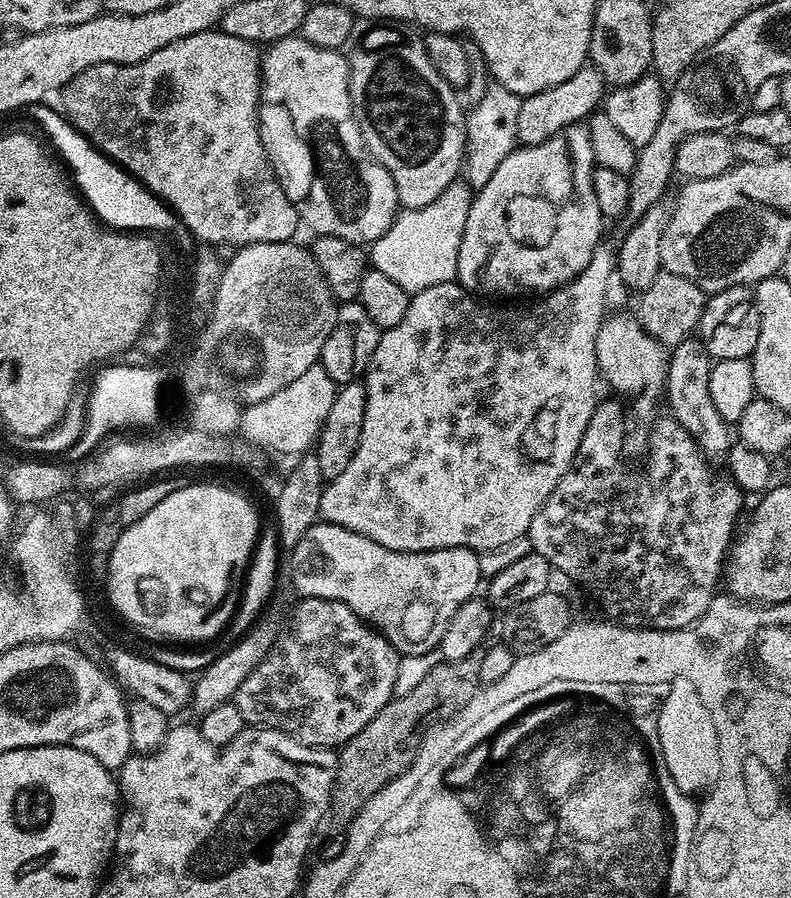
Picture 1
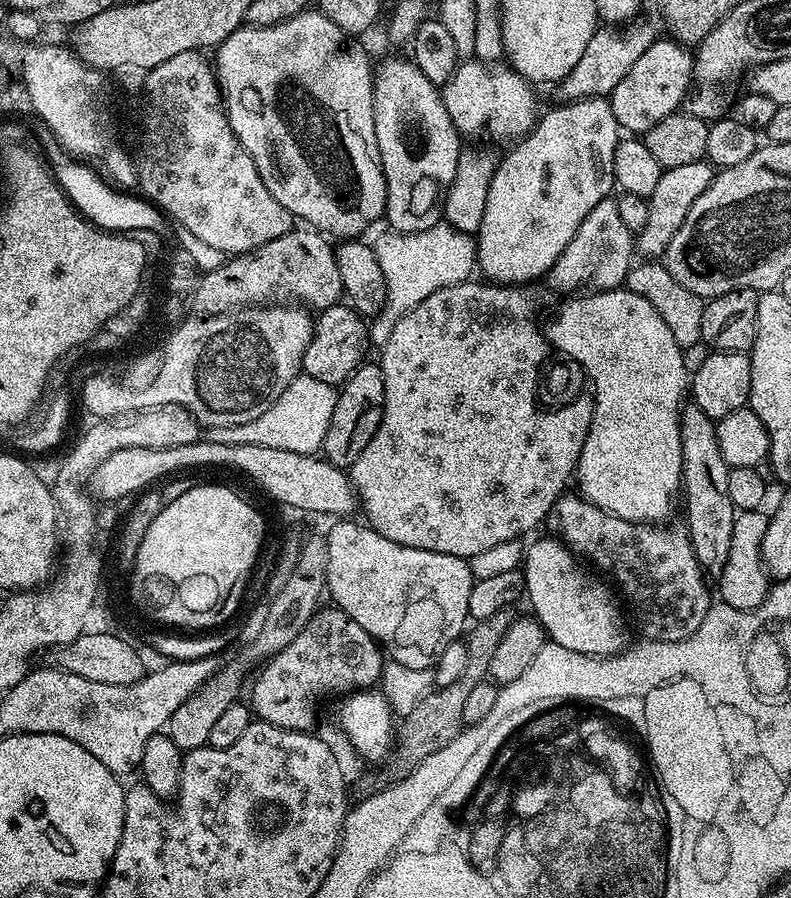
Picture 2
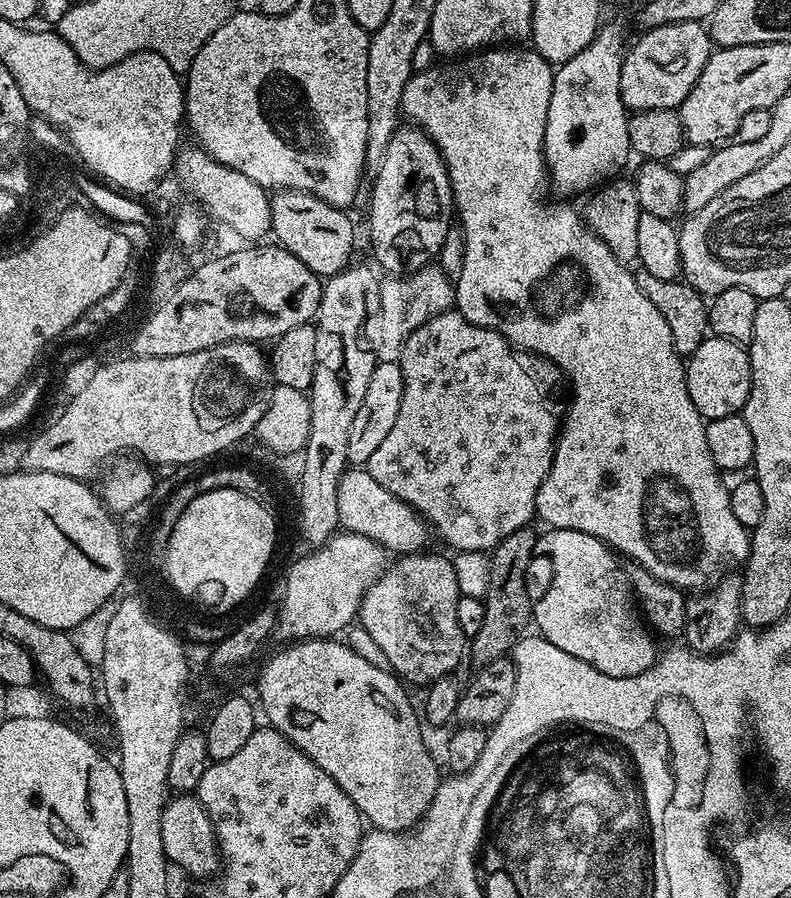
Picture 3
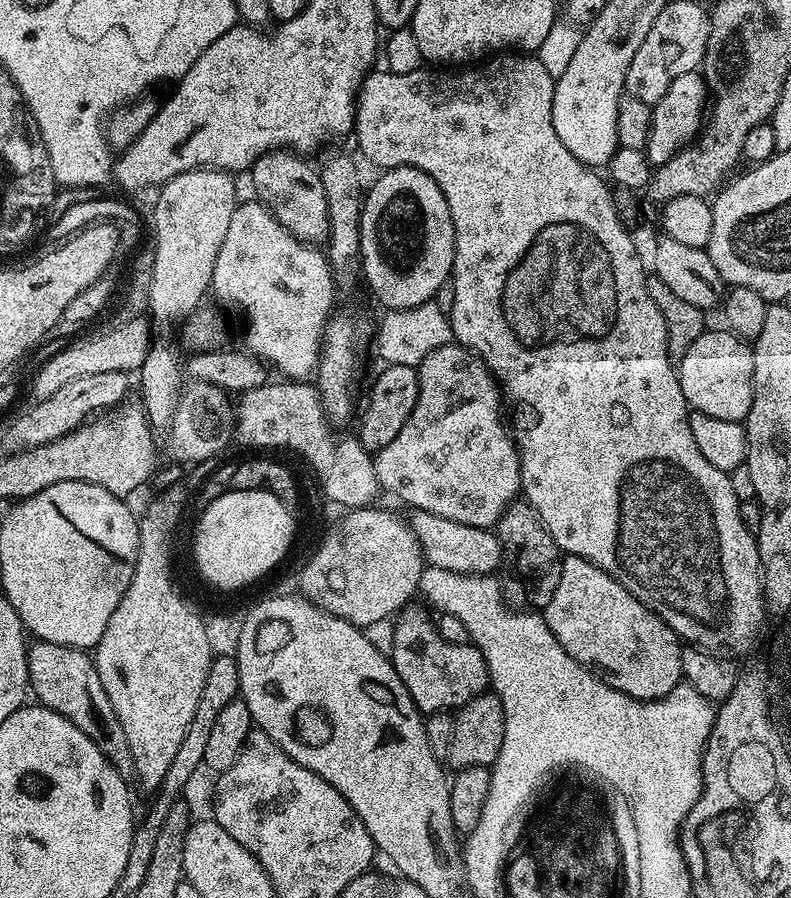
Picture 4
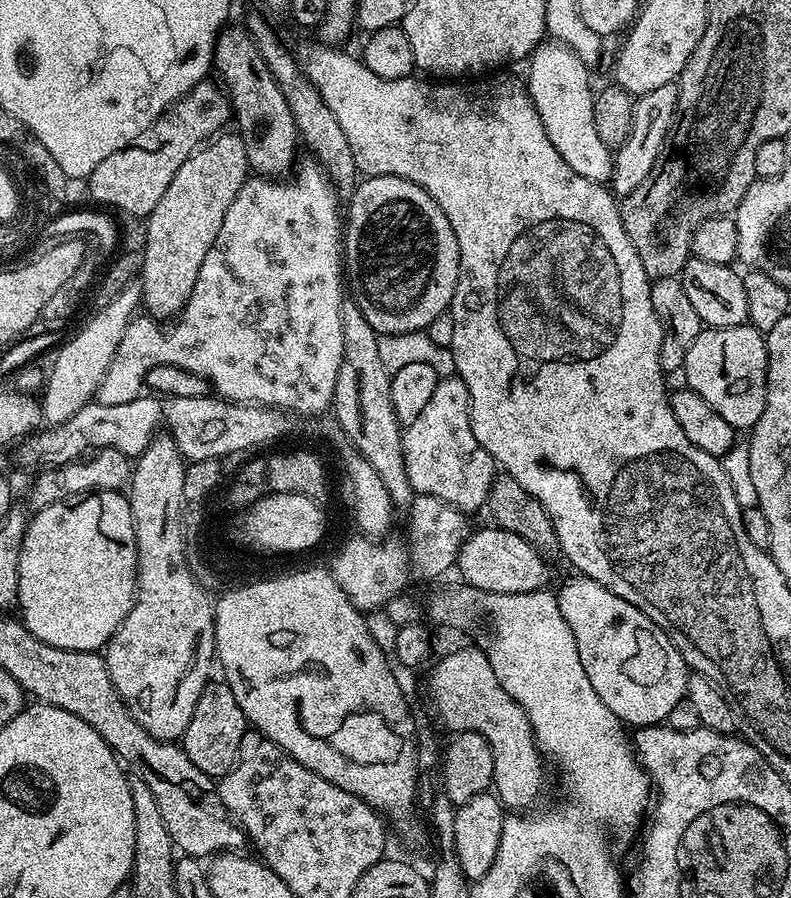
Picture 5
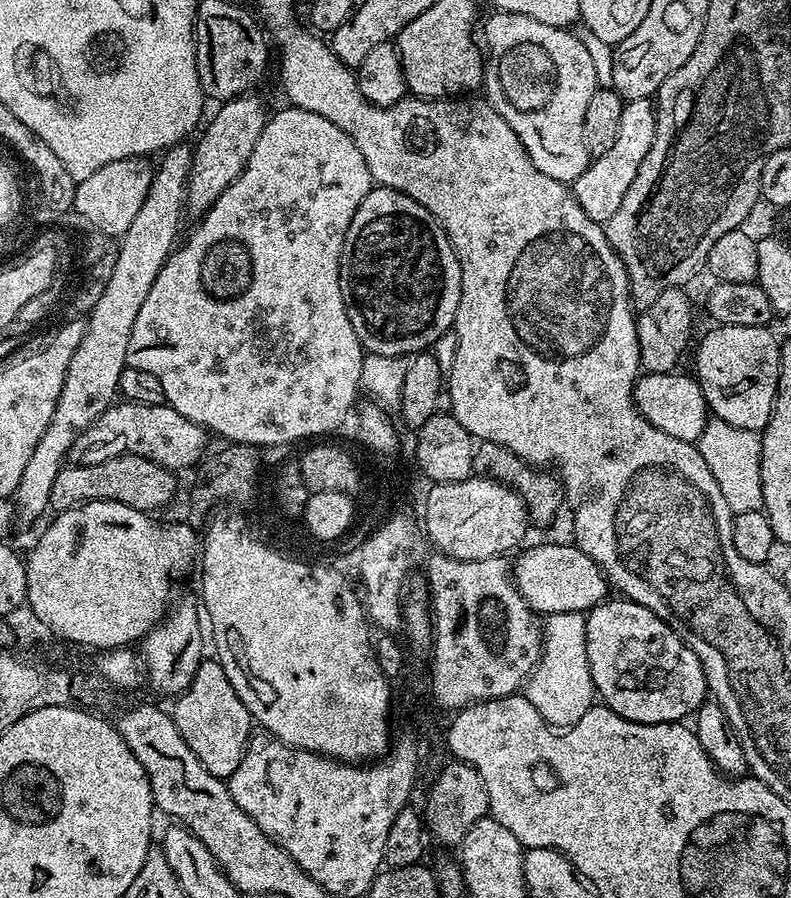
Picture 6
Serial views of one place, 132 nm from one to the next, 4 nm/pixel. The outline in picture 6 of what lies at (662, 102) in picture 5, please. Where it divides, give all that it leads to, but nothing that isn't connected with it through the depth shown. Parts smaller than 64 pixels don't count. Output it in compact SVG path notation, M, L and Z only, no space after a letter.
M651 99L629 100L622 110L622 119L618 125L618 139L614 146L606 150L606 154L595 157L588 169L570 187L576 201L590 214L590 218L599 224L607 225L608 219L622 206L622 198L626 198L626 190L630 190L630 182L638 175L638 166L642 166L642 158L650 154L650 146L654 146L656 137L656 106Z

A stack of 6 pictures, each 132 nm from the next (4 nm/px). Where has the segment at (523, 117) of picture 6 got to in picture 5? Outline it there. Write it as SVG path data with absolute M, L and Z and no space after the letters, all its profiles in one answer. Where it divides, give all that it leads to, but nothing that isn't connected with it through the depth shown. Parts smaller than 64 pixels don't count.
M544 42L532 53L526 67L529 68L528 76L526 75L527 87L530 89L532 100L536 103L536 109L542 118L542 126L546 130L554 150L558 150L558 154L562 154L566 166L570 166L570 170L574 170L574 174L582 174L582 178L590 178L596 184L611 181L614 152L613 149L606 146L606 142L602 142L602 138L598 138L598 130L594 130L592 125L594 87L592 88L591 82L588 81L589 65L583 64L578 58L578 54L571 52L566 45Z

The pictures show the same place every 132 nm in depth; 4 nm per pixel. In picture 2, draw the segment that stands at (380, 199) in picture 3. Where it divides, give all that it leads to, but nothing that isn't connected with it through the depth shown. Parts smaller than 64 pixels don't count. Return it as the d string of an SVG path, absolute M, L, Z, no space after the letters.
M411 59L388 60L377 67L372 81L372 97L374 98L374 134L376 135L376 151L380 154L380 165L384 168L386 178L386 206L384 216L388 220L388 228L406 233L430 230L441 223L444 196L447 188L454 180L455 170L462 155L462 137L456 131L450 114L446 114L446 106L441 89L418 70Z

